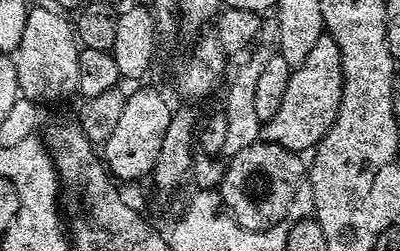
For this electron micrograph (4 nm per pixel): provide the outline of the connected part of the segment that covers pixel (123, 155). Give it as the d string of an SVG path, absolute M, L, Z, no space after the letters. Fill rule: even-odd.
M138 89L127 96L119 123L112 135L108 135L104 146L104 164L111 178L119 182L138 181L153 174L156 155L160 155L160 143L164 139L164 131L168 131L171 112L172 105L154 89Z

